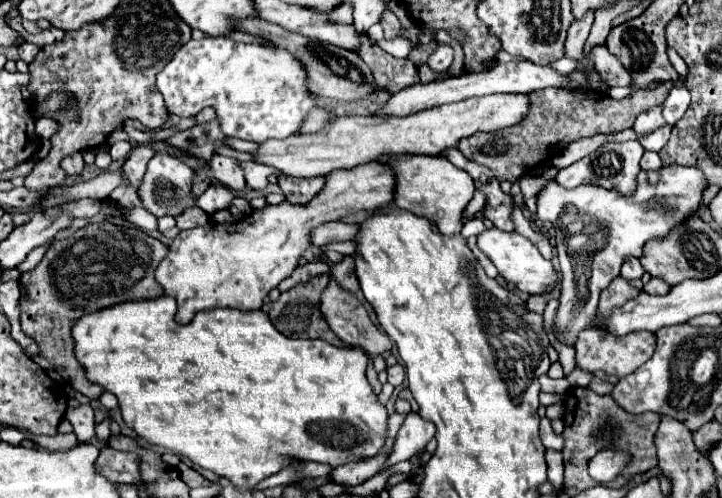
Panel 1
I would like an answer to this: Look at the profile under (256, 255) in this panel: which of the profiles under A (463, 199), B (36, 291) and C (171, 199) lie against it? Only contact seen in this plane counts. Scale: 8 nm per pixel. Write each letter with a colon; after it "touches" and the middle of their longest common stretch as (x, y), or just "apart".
A: touches (396, 181)
B: touches (155, 271)
C: apart

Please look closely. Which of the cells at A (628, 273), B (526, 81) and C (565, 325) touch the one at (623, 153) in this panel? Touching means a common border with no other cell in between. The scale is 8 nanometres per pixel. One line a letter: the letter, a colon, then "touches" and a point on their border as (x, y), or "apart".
A: apart
B: apart
C: touches (599, 186)

